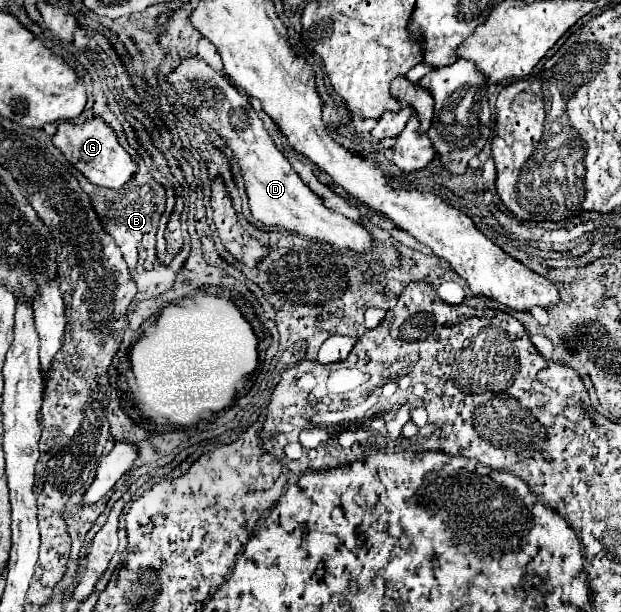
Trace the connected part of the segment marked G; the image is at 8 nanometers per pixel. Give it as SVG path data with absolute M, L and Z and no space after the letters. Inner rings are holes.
M99 116L85 120L83 124L61 122L57 126L57 134L53 136L53 144L65 154L65 158L77 166L77 170L87 176L93 184L105 188L121 188L137 170L137 164L129 156L129 152L119 144L115 130Z

